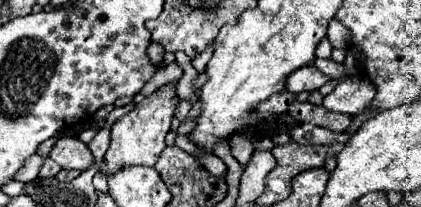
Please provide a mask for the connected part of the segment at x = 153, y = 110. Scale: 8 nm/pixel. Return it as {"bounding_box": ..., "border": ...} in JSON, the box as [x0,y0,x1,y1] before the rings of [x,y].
{"bounding_box":[100,84,176,178],"border":[[[166,84],[154,94],[146,96],[140,104],[136,104],[126,116],[122,116],[114,126],[110,134],[110,148],[104,156],[104,164],[100,166],[100,172],[110,178],[118,170],[130,168],[130,166],[154,166],[160,152],[164,150],[166,134],[170,130],[172,118],[176,110],[176,94],[174,84]]]}

